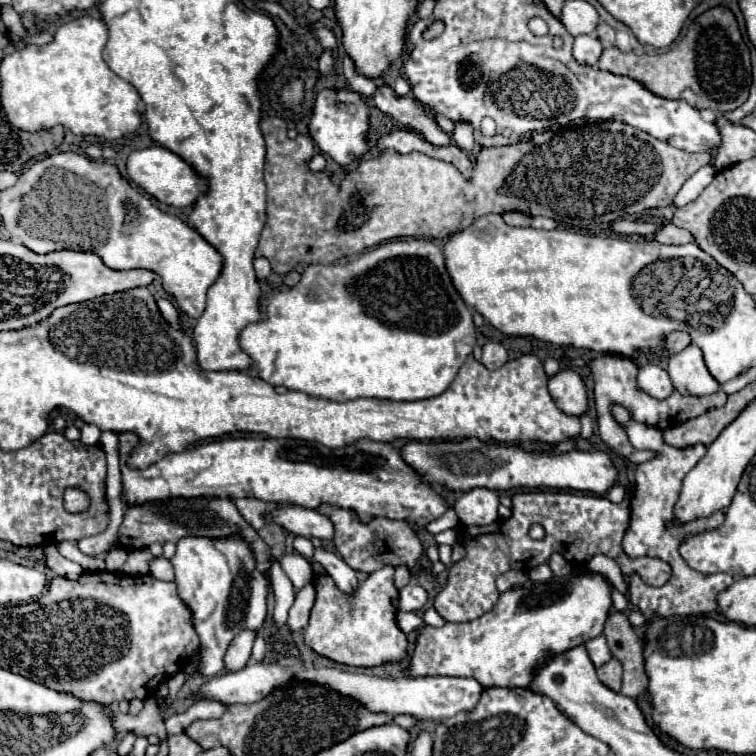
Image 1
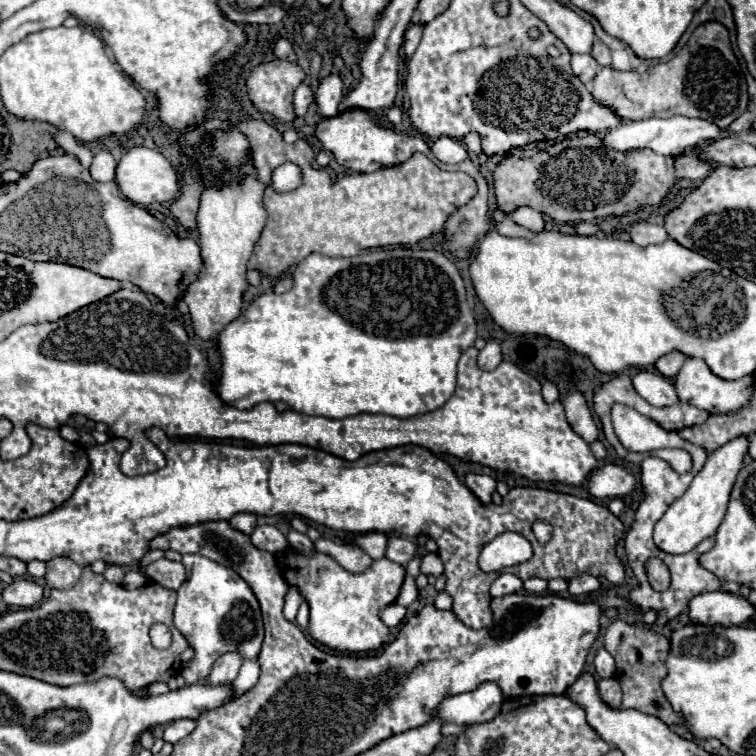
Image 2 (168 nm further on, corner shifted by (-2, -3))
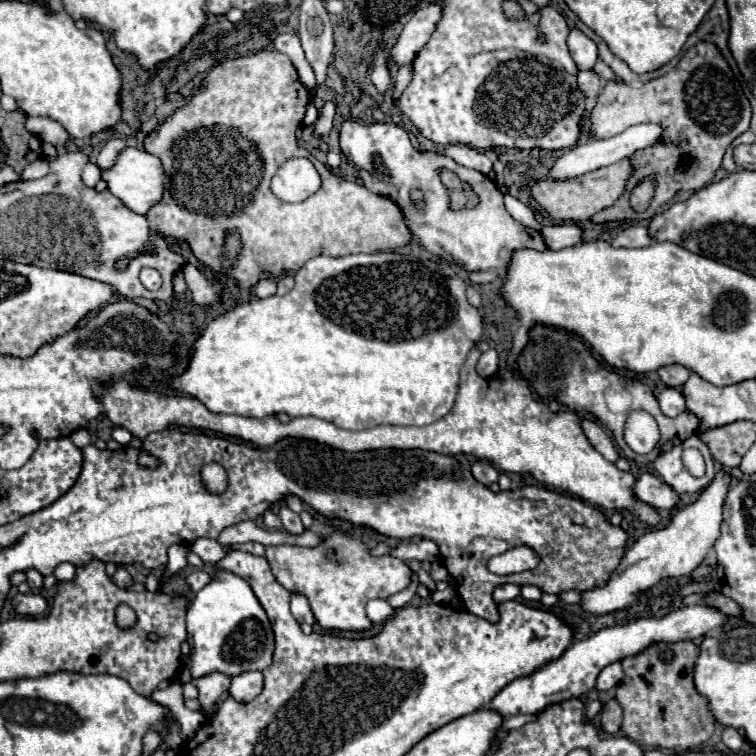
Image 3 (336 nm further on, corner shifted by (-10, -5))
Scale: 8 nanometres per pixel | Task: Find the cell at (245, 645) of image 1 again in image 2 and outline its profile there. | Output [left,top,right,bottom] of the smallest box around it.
[200,652,242,686]

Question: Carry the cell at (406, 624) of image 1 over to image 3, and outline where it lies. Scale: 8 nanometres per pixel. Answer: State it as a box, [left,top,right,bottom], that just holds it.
[366,600,396,624]

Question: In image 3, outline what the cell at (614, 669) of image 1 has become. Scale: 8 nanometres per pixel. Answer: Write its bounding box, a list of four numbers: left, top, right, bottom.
[600,698,622,734]

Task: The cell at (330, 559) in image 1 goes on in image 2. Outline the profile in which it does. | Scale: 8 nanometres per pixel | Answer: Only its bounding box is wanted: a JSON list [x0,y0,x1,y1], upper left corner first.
[288,528,314,554]

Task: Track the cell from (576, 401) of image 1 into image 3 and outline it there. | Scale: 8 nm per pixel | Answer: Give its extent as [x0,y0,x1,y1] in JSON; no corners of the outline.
[582,420,618,462]

